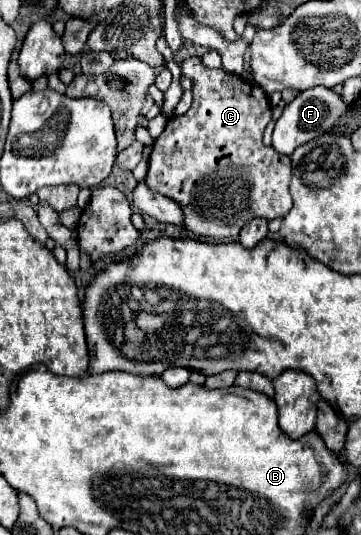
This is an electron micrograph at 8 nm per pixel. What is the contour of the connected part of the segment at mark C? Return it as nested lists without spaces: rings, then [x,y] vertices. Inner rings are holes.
[[[190,57],[180,63],[182,77],[192,79],[194,103],[188,113],[172,117],[162,135],[154,141],[150,155],[150,167],[144,183],[148,189],[174,199],[182,205],[186,217],[186,229],[206,237],[236,237],[242,225],[254,217],[274,219],[284,217],[292,209],[292,197],[288,191],[292,179],[292,161],[288,155],[276,153],[276,149],[262,143],[262,133],[272,119],[270,101],[256,83],[224,73],[222,69],[208,69],[202,59]]]

